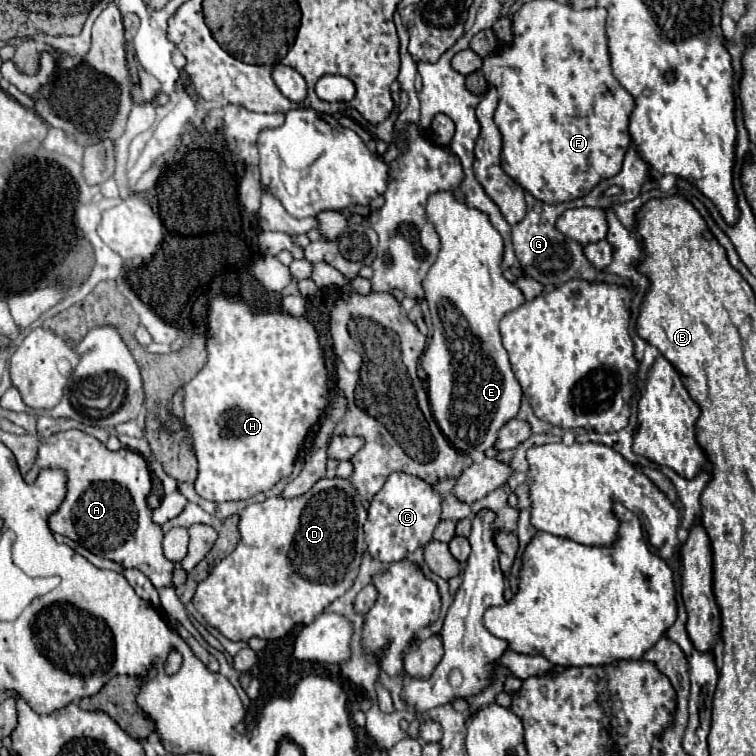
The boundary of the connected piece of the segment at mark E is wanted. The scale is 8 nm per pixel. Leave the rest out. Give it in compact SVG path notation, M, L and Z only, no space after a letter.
M450 192L430 196L426 212L442 240L438 260L424 282L434 326L430 346L420 358L428 376L428 402L438 426L456 450L484 452L494 446L498 430L520 410L522 388L510 368L498 324L504 314L526 300L502 276L502 236L490 226L486 214L468 208L462 198Z

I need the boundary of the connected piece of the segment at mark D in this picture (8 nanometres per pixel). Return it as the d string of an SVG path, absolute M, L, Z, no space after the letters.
M322 478L318 480L306 494L298 496L298 498L292 498L292 500L284 500L280 496L274 496L274 498L268 498L260 504L250 504L248 508L244 508L240 512L240 522L238 522L238 532L240 532L240 542L238 546L234 548L232 554L228 554L224 560L220 560L208 574L206 580L202 580L198 584L198 590L194 594L194 608L204 616L204 620L216 628L220 634L224 634L226 638L230 640L244 640L248 642L250 638L264 638L264 640L276 640L276 638L282 638L286 636L296 624L310 624L314 622L314 618L318 614L324 612L326 606L330 606L336 598L340 598L354 582L354 578L358 576L358 566L360 566L360 560L362 560L362 554L366 552L366 542L364 542L364 530L362 530L362 524L366 520L366 508L362 506L360 498L358 498L358 492L354 490L354 486L350 484L350 480L342 480L342 478Z

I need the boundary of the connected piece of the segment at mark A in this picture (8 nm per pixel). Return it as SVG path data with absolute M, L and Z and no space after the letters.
M68 430L40 440L36 462L24 476L25 482L34 483L44 468L62 468L70 476L68 496L50 518L50 530L68 536L96 556L140 570L156 588L172 586L174 564L162 554L164 532L152 522L152 510L146 502L152 488L150 470L138 452L128 448L110 452L100 440L80 430Z

